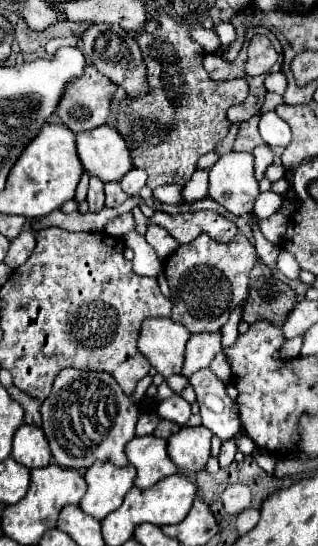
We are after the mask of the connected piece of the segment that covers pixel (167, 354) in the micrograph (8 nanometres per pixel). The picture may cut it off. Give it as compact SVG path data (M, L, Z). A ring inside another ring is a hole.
M146 319L142 323L138 349L164 377L182 371L188 331L172 319Z

